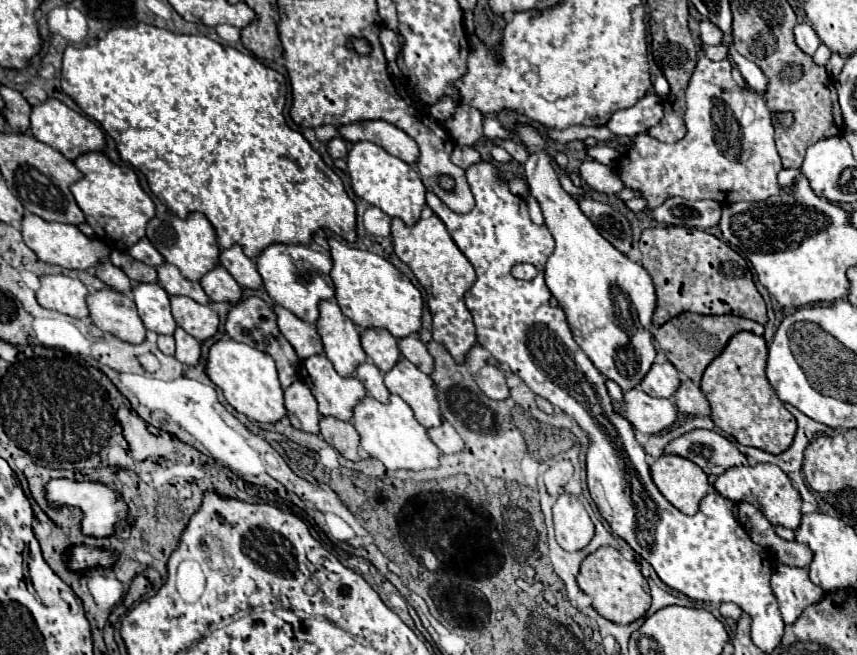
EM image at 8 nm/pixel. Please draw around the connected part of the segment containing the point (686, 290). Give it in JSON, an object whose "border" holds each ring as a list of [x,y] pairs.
{"border":[[[681,226],[647,228],[641,234],[643,268],[651,274],[657,292],[657,310],[653,326],[659,328],[681,312],[697,314],[737,314],[759,324],[767,322],[767,308],[755,288],[747,262],[713,234]]]}

